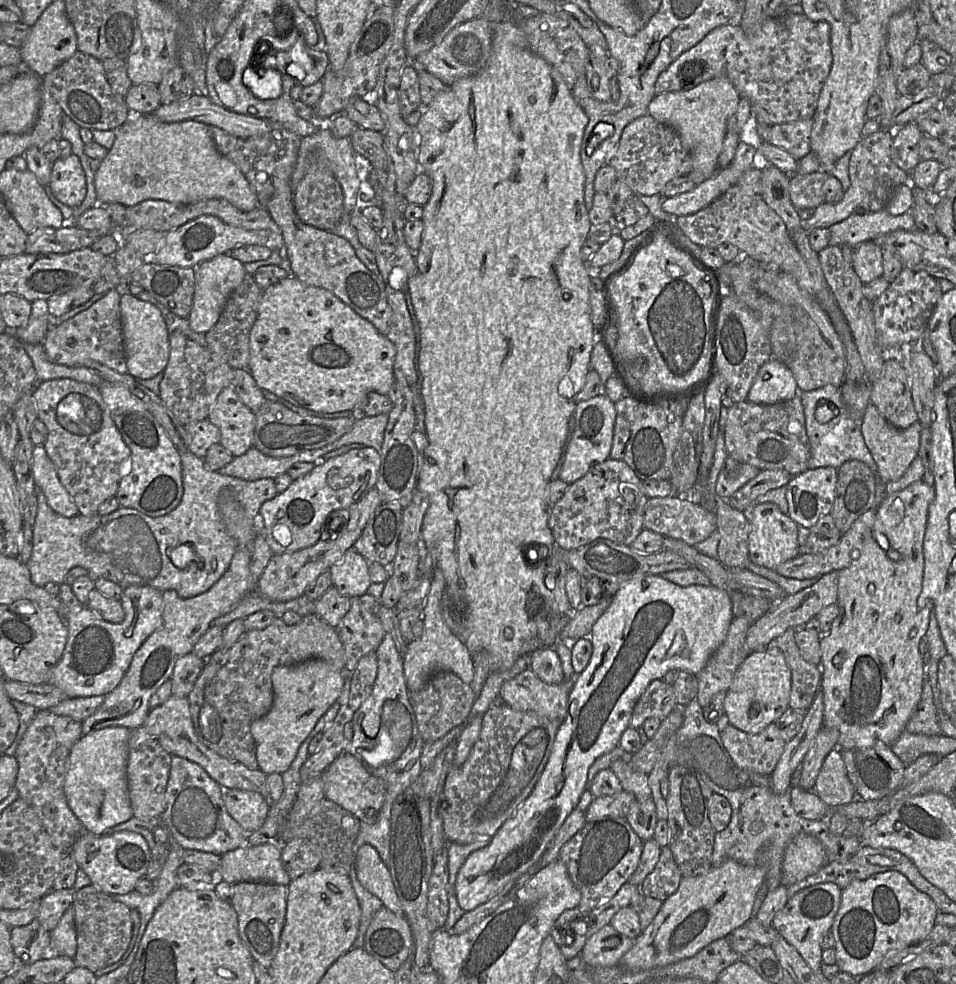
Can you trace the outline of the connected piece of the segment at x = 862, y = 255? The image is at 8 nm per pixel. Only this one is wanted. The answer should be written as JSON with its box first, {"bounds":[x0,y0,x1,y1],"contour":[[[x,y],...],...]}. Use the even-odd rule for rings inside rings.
{"bounds":[852,241,883,284],"contour":[[[865,241],[852,249],[852,267],[863,284],[883,275],[882,249],[873,241]]]}

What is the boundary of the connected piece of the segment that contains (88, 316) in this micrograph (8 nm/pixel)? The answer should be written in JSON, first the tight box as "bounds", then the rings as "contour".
{"bounds":[43,289,126,374],"contour":[[[110,289],[86,310],[60,325],[50,325],[43,341],[48,359],[53,363],[69,367],[102,364],[120,374],[126,374],[120,299],[121,295],[115,289]]]}

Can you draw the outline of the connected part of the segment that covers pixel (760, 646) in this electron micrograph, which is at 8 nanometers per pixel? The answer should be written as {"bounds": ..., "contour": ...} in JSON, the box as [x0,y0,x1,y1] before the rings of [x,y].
{"bounds":[745,571,839,656],"contour":[[[839,571],[824,574],[812,586],[777,601],[778,603],[775,603],[763,617],[750,627],[745,642],[747,656],[753,652],[764,651],[771,641],[788,629],[801,629],[810,619],[816,617],[822,609],[837,603],[838,575]]]}

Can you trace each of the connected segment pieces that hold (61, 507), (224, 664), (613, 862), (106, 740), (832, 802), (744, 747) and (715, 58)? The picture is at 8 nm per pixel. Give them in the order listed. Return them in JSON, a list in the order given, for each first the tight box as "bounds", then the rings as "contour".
[{"bounds":[32,445,79,517],"contour":[[[44,445],[34,447],[32,472],[36,487],[44,493],[48,505],[56,513],[64,517],[73,517],[79,514],[75,502],[61,483]]]},{"bounds":[187,614,347,770],"contour":[[[315,614],[304,616],[302,621],[297,625],[287,625],[280,618],[275,618],[272,621],[272,623],[264,629],[251,630],[251,631],[245,632],[245,634],[242,635],[242,637],[231,647],[224,648],[224,649],[220,648],[205,660],[205,666],[203,667],[202,672],[197,678],[193,686],[193,689],[188,694],[187,698],[189,701],[191,717],[195,728],[195,732],[199,740],[202,743],[204,743],[209,749],[217,753],[218,755],[228,760],[239,762],[250,770],[257,770],[258,763],[256,758],[256,745],[255,745],[254,738],[251,734],[250,725],[255,719],[261,718],[264,715],[266,715],[273,706],[274,695],[273,695],[273,685],[272,685],[272,679],[271,679],[273,670],[279,666],[292,665],[292,664],[297,664],[297,663],[312,659],[312,658],[319,658],[326,661],[330,665],[332,665],[336,670],[347,673],[345,672],[345,668],[344,668],[344,665],[345,665],[344,655],[345,655],[345,650],[340,638],[338,629],[330,626],[328,623],[326,623],[324,620],[322,620],[320,617],[318,617]]]},{"bounds":[558,818,643,913],"contour":[[[603,818],[586,823],[560,849],[558,859],[566,866],[568,875],[581,894],[578,908],[590,913],[611,900],[636,871],[643,852],[643,841],[626,818]]]},{"bounds":[64,726,133,835],"contour":[[[109,726],[83,735],[72,747],[64,780],[67,804],[84,829],[95,835],[133,817],[127,783],[130,729]]]},{"bounds":[813,749,859,807],"contour":[[[840,749],[832,750],[825,758],[813,791],[829,807],[845,805],[859,799],[847,776]]]},{"bounds":[720,723,787,776],"contour":[[[776,723],[757,734],[743,732],[729,724],[720,737],[737,766],[765,776],[773,772],[787,744]]]},{"bounds":[655,13,832,126],"contour":[[[803,13],[767,18],[759,31],[751,35],[747,35],[739,24],[720,26],[682,53],[658,76],[655,83],[656,95],[689,90],[702,82],[724,76],[731,81],[740,97],[749,101],[751,113],[760,125],[773,126],[813,119],[821,90],[832,66],[830,32],[830,25],[826,21],[814,22]]]}]

